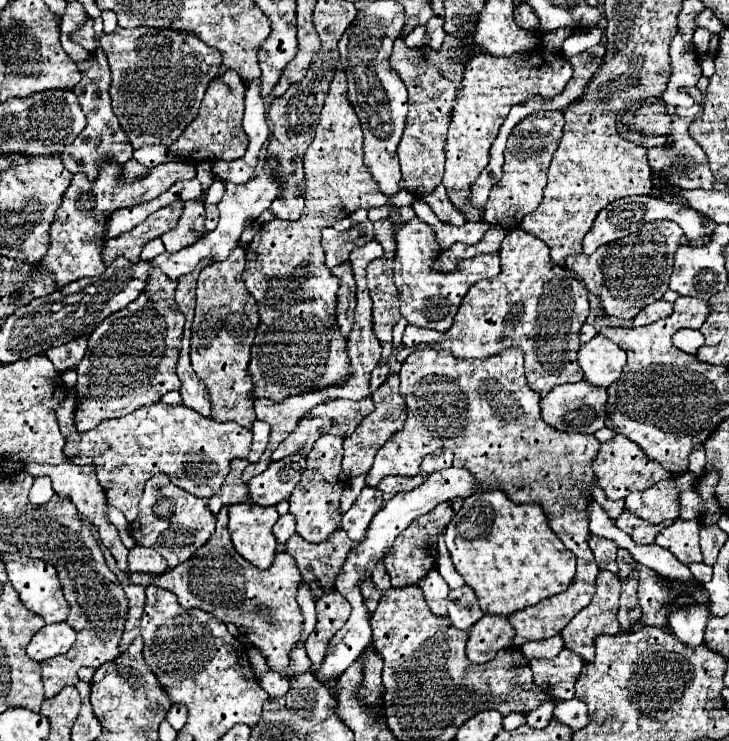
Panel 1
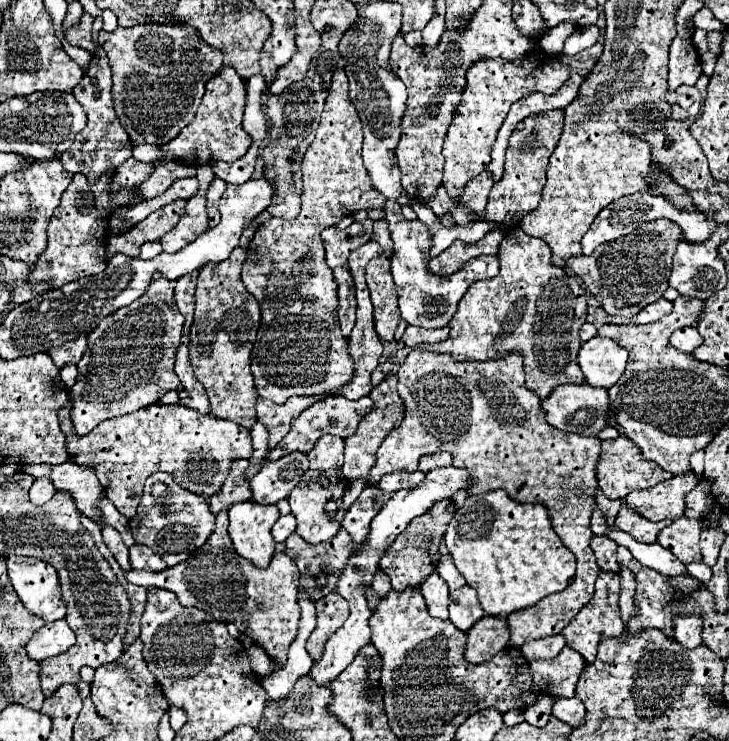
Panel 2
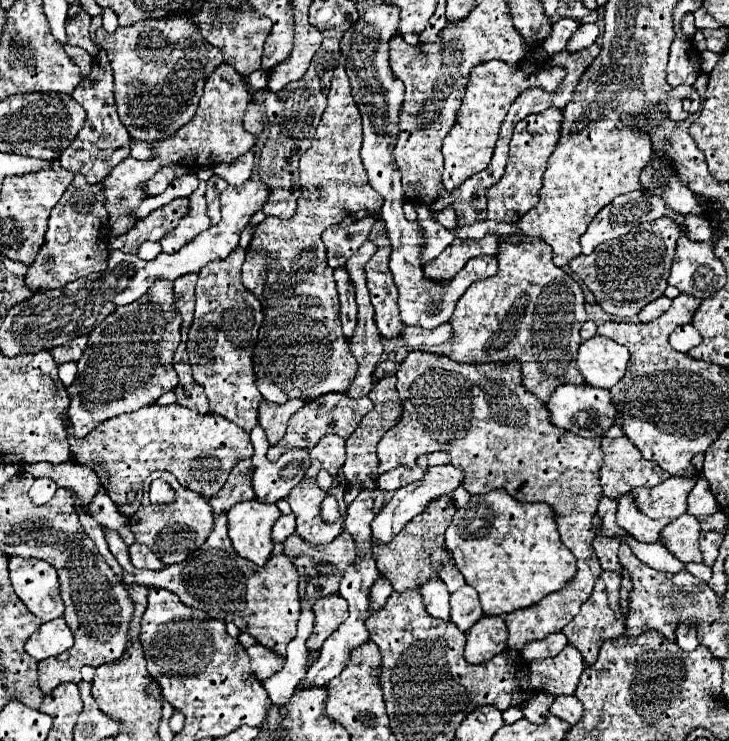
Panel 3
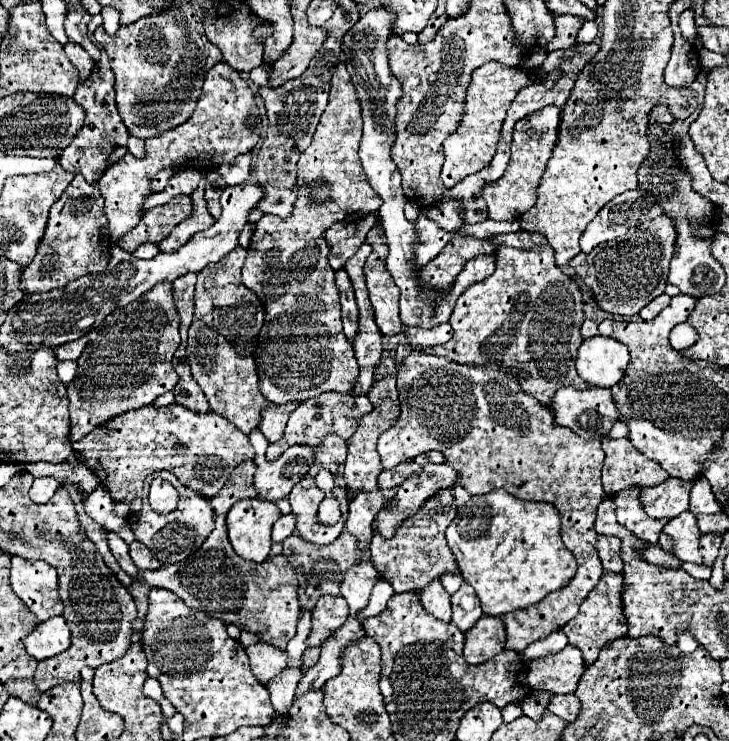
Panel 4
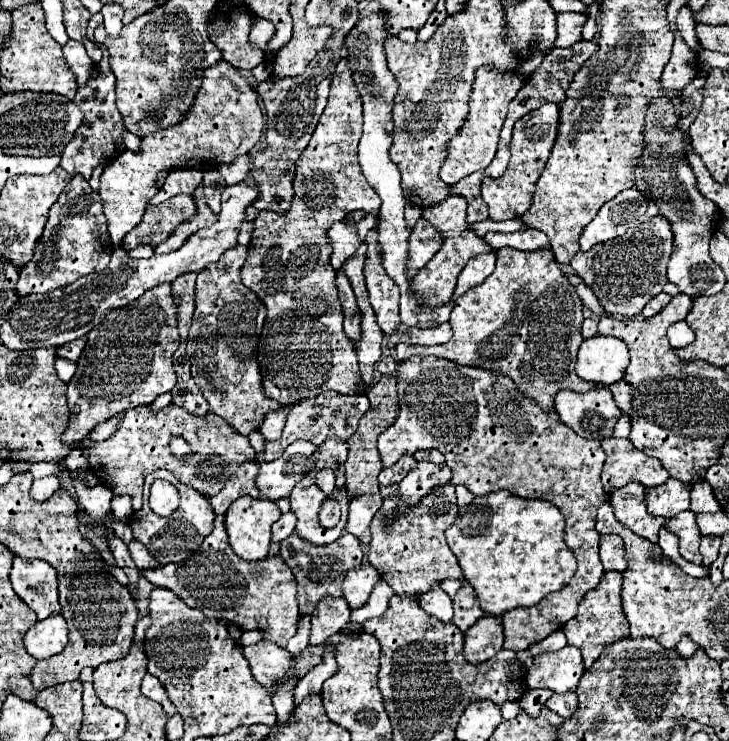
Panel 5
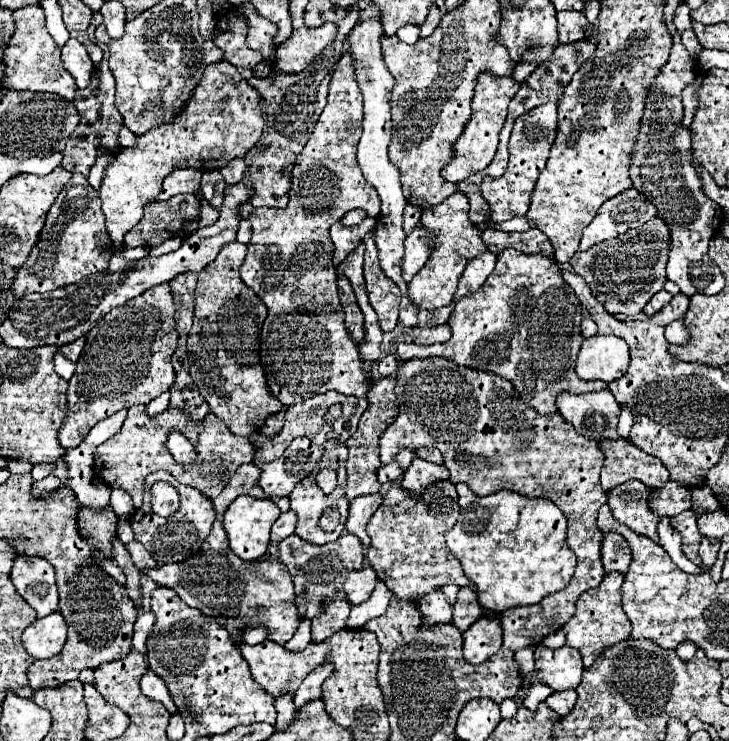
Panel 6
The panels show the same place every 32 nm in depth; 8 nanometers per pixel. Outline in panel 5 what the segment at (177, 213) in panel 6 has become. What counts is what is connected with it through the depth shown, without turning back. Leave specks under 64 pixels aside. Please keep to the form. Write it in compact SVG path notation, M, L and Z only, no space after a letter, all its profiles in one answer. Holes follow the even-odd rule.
M188 194L174 196L168 202L158 204L158 206L148 206L142 222L124 236L122 248L134 250L140 244L158 246L172 234L172 230L180 222L190 220L194 216L194 212L196 212L194 200Z

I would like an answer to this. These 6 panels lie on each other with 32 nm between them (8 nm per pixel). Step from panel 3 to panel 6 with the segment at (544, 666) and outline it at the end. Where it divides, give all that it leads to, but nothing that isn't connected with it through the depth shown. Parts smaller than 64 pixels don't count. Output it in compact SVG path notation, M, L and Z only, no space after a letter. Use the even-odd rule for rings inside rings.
M562 646L558 650L538 648L534 658L536 666L532 676L528 678L530 684L540 680L542 684L548 684L554 692L576 690L576 686L580 684L584 666L582 666L582 656L576 648L570 646Z

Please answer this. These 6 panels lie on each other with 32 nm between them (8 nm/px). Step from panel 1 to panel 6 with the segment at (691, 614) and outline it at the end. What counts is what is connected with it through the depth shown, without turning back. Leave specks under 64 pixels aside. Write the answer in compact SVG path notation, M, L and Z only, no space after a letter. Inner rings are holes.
M684 640L678 648L676 648L676 654L682 658L682 660L690 660L692 656L694 656L694 652L698 650L698 646L694 644L694 642L690 642L690 640Z

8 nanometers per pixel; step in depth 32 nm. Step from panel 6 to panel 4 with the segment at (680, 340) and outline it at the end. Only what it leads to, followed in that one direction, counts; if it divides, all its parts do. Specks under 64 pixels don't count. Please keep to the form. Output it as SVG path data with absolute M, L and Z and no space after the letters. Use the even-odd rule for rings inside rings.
M678 324L672 332L670 332L670 344L674 350L686 350L690 348L692 344L696 344L696 338L698 338L698 332L688 324Z

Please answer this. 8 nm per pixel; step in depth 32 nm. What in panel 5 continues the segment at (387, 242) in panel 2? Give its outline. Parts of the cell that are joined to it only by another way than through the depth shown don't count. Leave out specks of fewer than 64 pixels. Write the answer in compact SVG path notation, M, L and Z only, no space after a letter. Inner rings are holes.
M370 230L366 236L368 254L366 254L366 286L370 292L370 304L376 312L376 322L384 334L394 334L400 330L400 318L398 318L398 300L400 290L396 284L388 278L388 274L382 268L382 256L380 256L380 244L378 244L378 231Z

